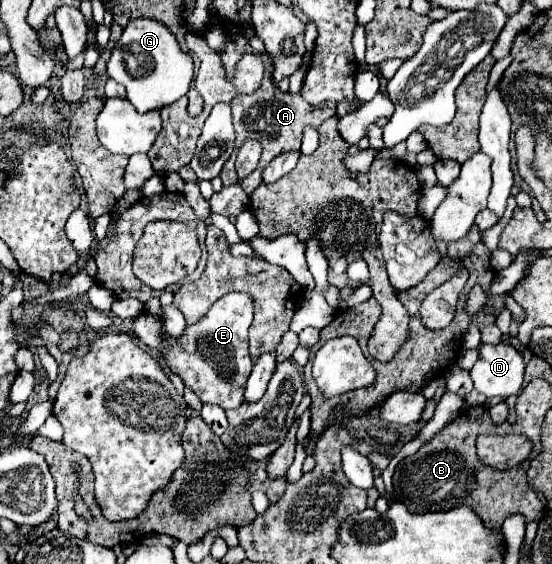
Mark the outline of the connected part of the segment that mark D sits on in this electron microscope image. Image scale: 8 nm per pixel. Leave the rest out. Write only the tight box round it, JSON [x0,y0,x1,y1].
[471,345,525,397]

